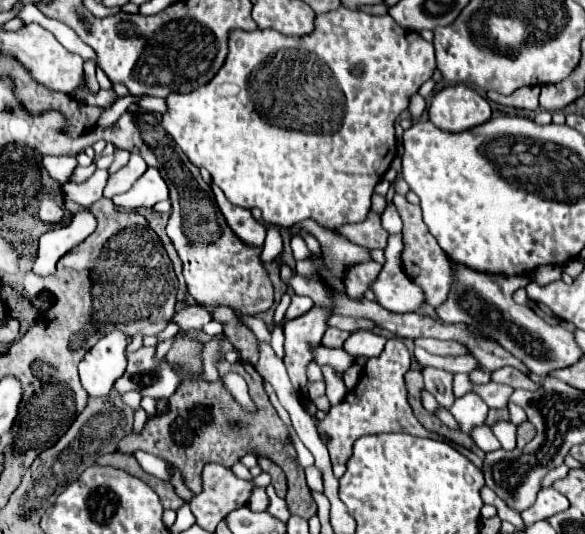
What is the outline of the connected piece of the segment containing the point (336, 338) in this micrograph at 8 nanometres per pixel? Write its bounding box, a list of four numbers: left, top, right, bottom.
[323,328,349,348]

